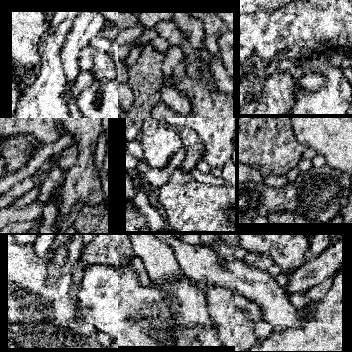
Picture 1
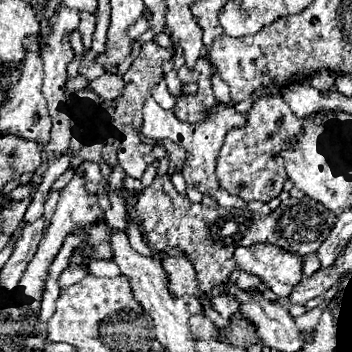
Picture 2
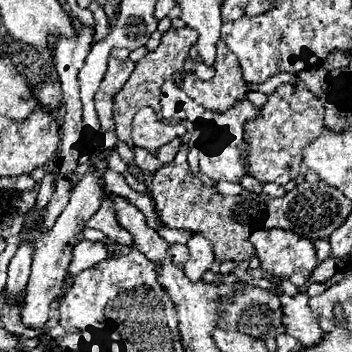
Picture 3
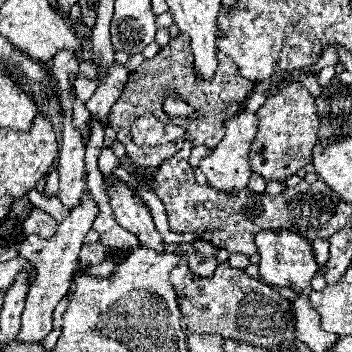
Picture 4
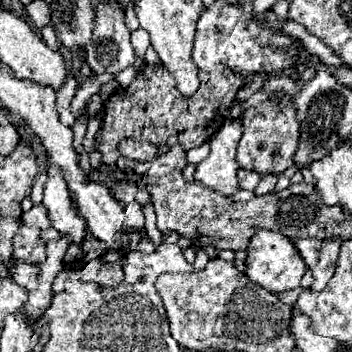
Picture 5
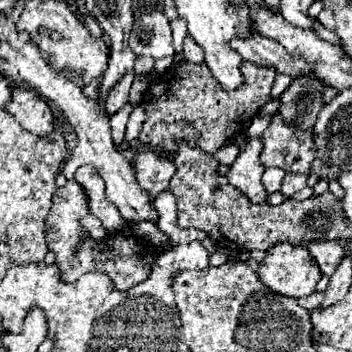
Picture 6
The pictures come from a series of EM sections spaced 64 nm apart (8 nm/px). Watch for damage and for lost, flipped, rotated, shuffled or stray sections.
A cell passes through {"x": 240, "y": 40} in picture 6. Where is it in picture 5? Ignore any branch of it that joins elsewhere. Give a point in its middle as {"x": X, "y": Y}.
{"x": 216, "y": 50}

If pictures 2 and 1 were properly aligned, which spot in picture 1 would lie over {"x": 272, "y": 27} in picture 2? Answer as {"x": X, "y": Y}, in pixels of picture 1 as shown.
{"x": 282, "y": 7}

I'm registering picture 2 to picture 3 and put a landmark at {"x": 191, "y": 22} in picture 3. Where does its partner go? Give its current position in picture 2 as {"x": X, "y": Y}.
{"x": 173, "y": 39}

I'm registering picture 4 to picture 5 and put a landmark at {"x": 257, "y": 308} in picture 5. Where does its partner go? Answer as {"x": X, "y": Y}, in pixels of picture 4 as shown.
{"x": 266, "y": 306}

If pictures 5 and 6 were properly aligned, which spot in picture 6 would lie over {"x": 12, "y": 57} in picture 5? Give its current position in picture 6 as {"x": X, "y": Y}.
{"x": 50, "y": 37}

